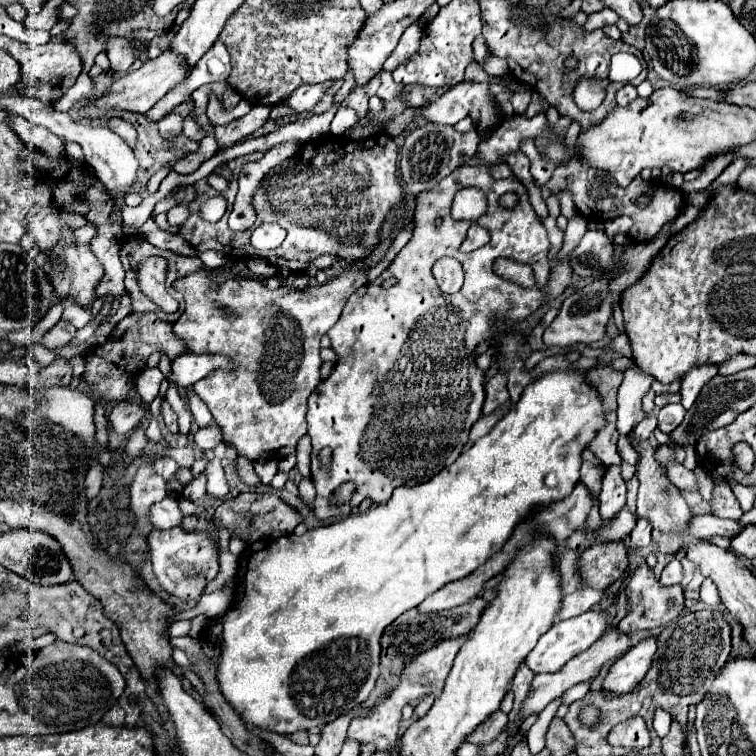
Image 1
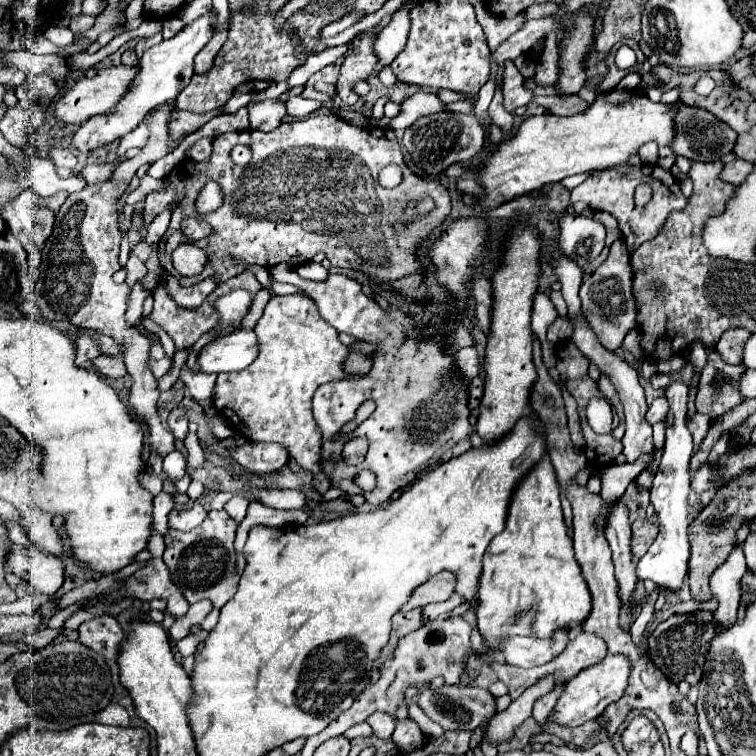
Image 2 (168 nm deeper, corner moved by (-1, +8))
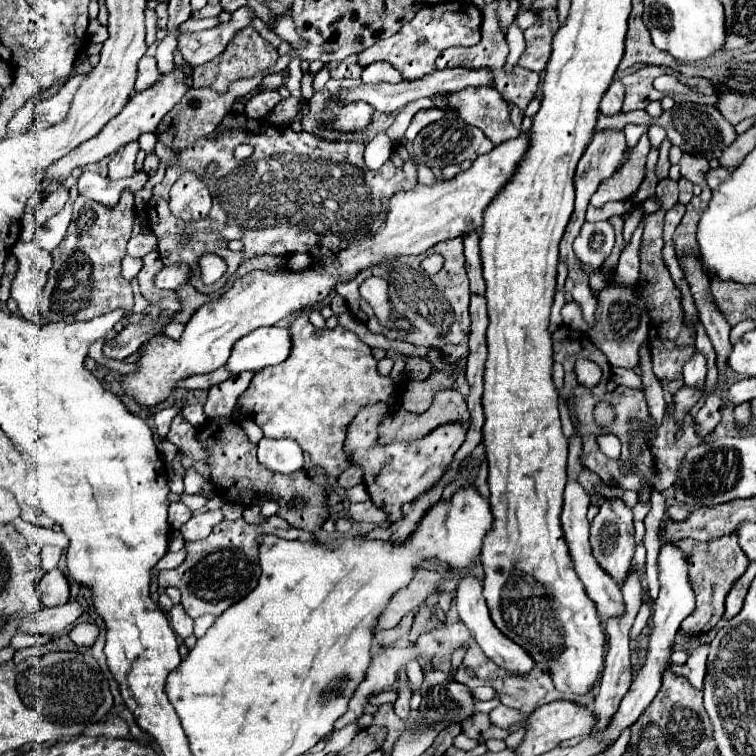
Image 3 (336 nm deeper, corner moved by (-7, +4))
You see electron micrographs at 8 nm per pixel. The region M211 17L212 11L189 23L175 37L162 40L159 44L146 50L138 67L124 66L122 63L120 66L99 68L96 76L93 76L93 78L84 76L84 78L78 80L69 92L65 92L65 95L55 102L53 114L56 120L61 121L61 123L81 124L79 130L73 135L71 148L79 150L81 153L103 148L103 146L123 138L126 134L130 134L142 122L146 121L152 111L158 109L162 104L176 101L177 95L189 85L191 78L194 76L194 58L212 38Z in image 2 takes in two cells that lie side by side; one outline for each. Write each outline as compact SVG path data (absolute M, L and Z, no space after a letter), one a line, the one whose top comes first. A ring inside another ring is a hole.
M212 11L200 16L189 23L175 37L162 40L149 50L146 50L138 64L138 71L133 78L125 96L114 108L103 114L94 114L80 125L73 135L71 148L81 153L97 150L130 134L135 128L146 121L152 111L162 104L176 101L177 95L189 85L194 76L194 58L212 38L213 26L211 22Z
M122 63L120 66L99 68L97 75L93 78L84 76L69 92L65 92L65 95L55 102L54 117L64 124L82 124L93 117L94 114L103 114L111 110L125 96L125 92L135 78L137 71L138 67L124 66Z

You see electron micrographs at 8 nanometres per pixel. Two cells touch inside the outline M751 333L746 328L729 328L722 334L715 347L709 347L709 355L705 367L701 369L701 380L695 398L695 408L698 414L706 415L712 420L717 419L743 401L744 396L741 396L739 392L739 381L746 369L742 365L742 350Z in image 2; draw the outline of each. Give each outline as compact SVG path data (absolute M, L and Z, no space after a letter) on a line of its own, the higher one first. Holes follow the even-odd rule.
M732 327L722 334L715 346L719 351L719 355L732 365L742 365L742 350L747 339L750 338L752 332L746 328Z
M709 347L695 398L697 413L713 420L740 404L744 396L739 392L739 381L745 369L744 365L724 362L719 351L715 347Z

